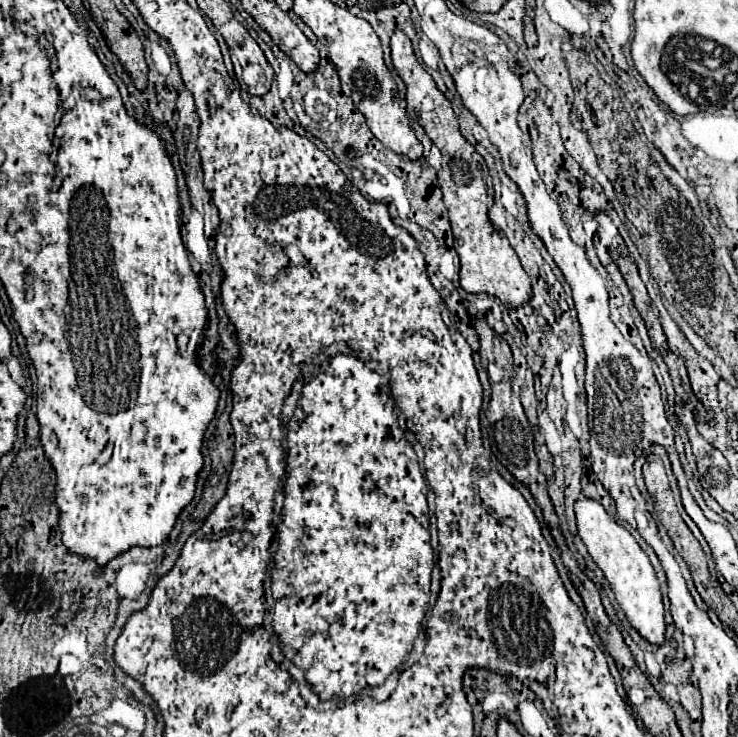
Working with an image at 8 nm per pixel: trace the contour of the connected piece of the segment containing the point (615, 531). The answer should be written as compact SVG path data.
M581 495L575 503L575 517L577 517L579 537L585 543L595 565L605 573L605 579L609 581L619 607L627 615L627 621L649 643L661 645L663 635L665 635L663 601L661 601L659 581L655 577L655 571L653 571L649 557L637 545L633 535L625 527L619 527L619 523L609 517L609 513L605 511L605 507L599 501L593 501L593 499Z

